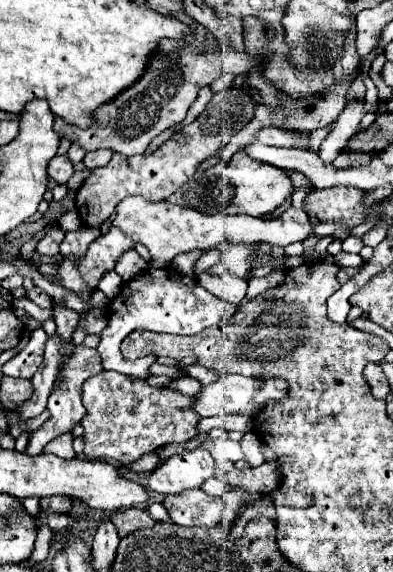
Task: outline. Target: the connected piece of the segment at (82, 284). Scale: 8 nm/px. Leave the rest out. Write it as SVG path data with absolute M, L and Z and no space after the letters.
M308 186L297 189L292 195L290 207L280 213L280 217L274 219L258 219L252 215L226 215L226 213L216 213L216 215L204 215L200 211L194 211L190 207L180 207L170 201L160 201L160 203L150 203L142 197L126 197L120 201L116 217L110 225L110 231L96 241L90 243L86 257L74 265L72 259L62 259L58 275L62 279L62 287L80 293L80 291L94 291L100 277L114 269L116 259L126 251L132 249L134 243L144 243L150 251L150 265L152 267L170 267L172 259L180 253L194 251L194 249L212 249L222 243L228 245L252 245L256 241L266 241L270 245L280 245L286 247L294 241L304 241L310 233L316 233L318 237L328 237L332 235L334 239L346 239L350 235L350 229L334 225L334 223L318 223L316 229L312 229L308 215L302 211L302 199L309 193Z

